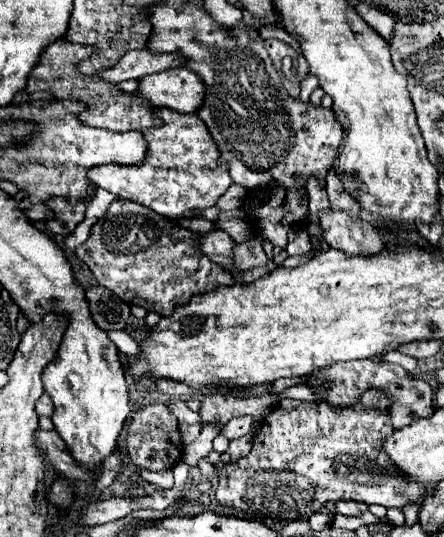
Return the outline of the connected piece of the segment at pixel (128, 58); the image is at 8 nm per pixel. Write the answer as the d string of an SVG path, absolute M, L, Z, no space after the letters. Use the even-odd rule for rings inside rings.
M142 48L142 50L128 50L116 62L116 66L100 72L98 76L110 84L118 84L122 80L140 78L146 74L162 72L166 68L174 68L174 66L182 66L182 60L178 56L152 56L150 52Z

